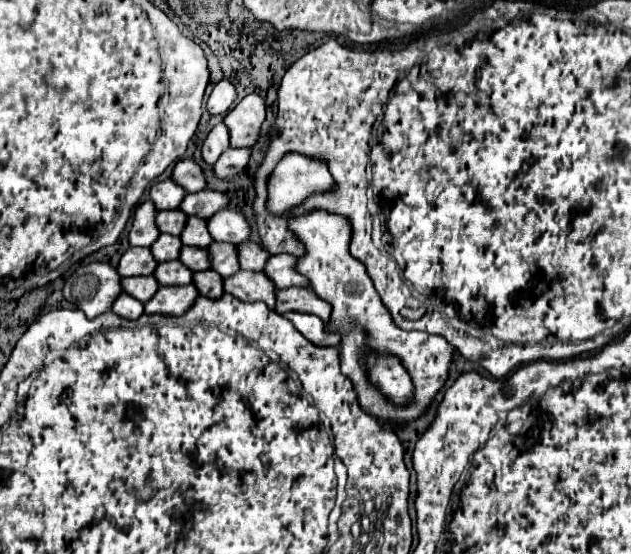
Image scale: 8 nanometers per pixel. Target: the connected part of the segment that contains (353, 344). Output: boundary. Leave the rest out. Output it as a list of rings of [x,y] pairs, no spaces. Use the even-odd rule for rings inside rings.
[[[312,211],[304,217],[290,221],[290,229],[300,237],[306,247],[306,257],[298,259],[298,271],[310,279],[312,289],[332,305],[332,321],[326,325],[330,331],[340,331],[340,357],[342,357],[342,371],[348,375],[356,387],[360,397],[360,405],[370,411],[372,415],[380,417],[386,423],[408,423],[420,417],[426,407],[430,405],[436,391],[448,379],[448,367],[454,357],[454,347],[444,337],[430,335],[424,331],[404,331],[394,325],[392,315],[380,303],[380,297],[372,285],[372,279],[366,273],[366,267],[354,259],[348,251],[350,245],[350,223],[346,217],[332,215],[326,211]],[[364,353],[378,353],[378,355],[394,355],[410,373],[414,383],[414,399],[408,407],[396,407],[394,403],[386,401],[386,397],[370,383],[368,371],[362,363]]]

